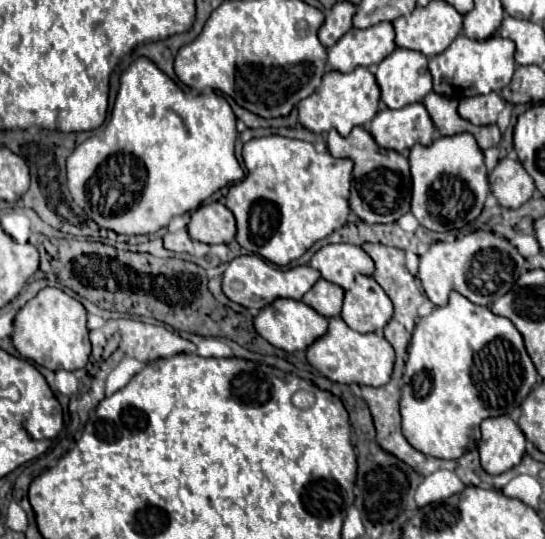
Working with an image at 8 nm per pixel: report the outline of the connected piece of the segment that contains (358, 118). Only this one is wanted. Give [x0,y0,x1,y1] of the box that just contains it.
[297,67,381,137]

